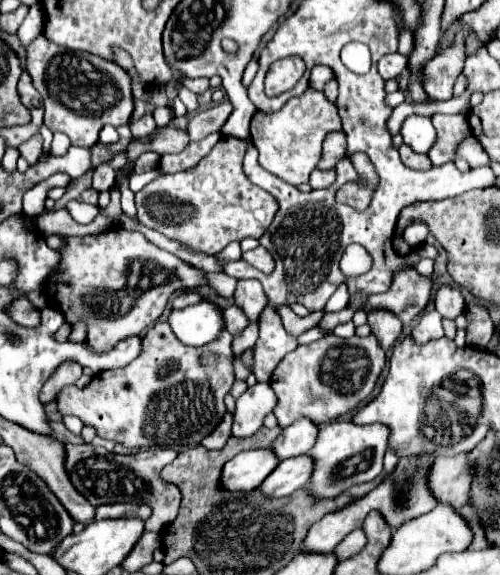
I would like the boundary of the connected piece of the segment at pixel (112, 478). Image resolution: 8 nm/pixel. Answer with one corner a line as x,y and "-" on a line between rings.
64,444
66,448
66,472
74,488
92,504
116,504
116,502
132,502
132,504
152,504
150,528
152,532
160,532
164,526
172,524
178,516
180,508
180,488
160,480
160,470
176,458
174,450
142,450
138,454
114,454
104,450
102,446
92,444

